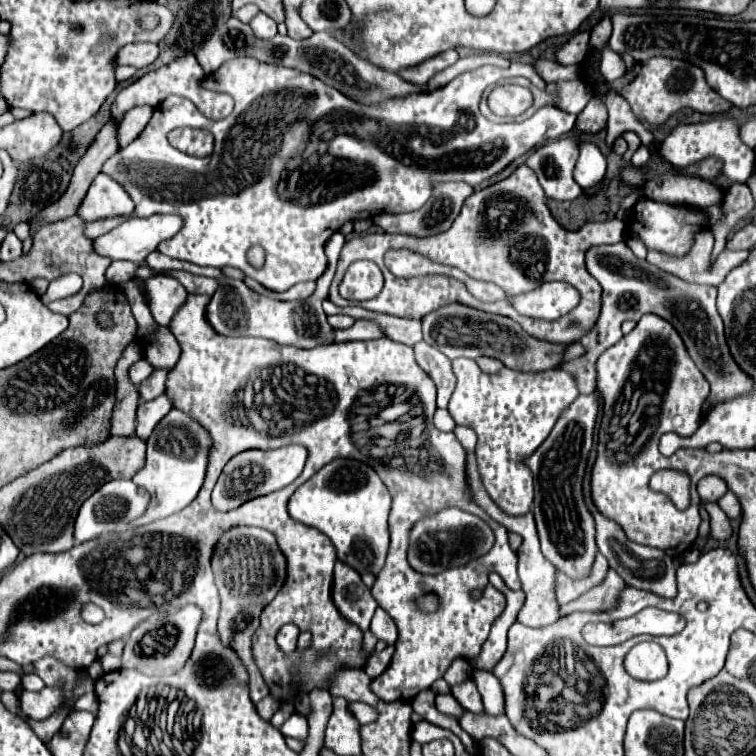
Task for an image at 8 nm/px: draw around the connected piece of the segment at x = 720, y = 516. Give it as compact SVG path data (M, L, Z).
M703 502L703 506L711 516L711 536L717 540L729 540L733 530L731 530L727 514L715 502Z

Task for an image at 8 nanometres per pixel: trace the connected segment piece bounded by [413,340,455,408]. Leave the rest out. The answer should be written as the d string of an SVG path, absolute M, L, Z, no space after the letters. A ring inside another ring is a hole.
M423 340L413 346L413 352L417 364L423 366L423 370L433 378L437 386L437 408L447 408L449 398L455 390L455 374L451 370L451 360Z

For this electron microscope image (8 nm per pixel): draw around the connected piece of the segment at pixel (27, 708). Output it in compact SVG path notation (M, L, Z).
M43 688L39 692L23 692L21 710L33 720L49 718L61 704L61 692L57 688Z

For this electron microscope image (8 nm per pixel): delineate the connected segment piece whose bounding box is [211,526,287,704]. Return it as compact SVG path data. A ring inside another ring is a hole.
M235 526L231 530L225 530L213 550L211 556L211 568L215 574L215 584L219 588L221 598L221 612L219 612L219 638L225 646L231 646L243 666L249 672L249 690L251 700L257 704L269 694L269 688L259 674L253 656L251 656L251 636L259 628L259 614L261 610L275 598L275 594L281 590L285 582L285 564L283 564L283 552L279 550L273 536L267 540L253 540L253 528L249 526Z

